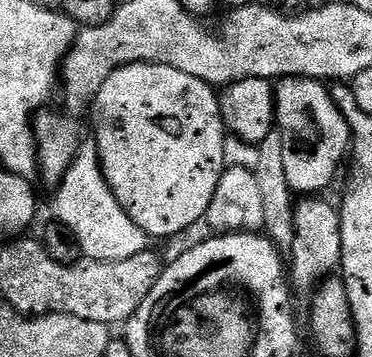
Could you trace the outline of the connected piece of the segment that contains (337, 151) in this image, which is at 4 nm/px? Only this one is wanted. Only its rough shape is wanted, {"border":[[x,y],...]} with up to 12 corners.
{"border":[[318,79],[274,84],[292,192],[323,193],[353,127]]}

